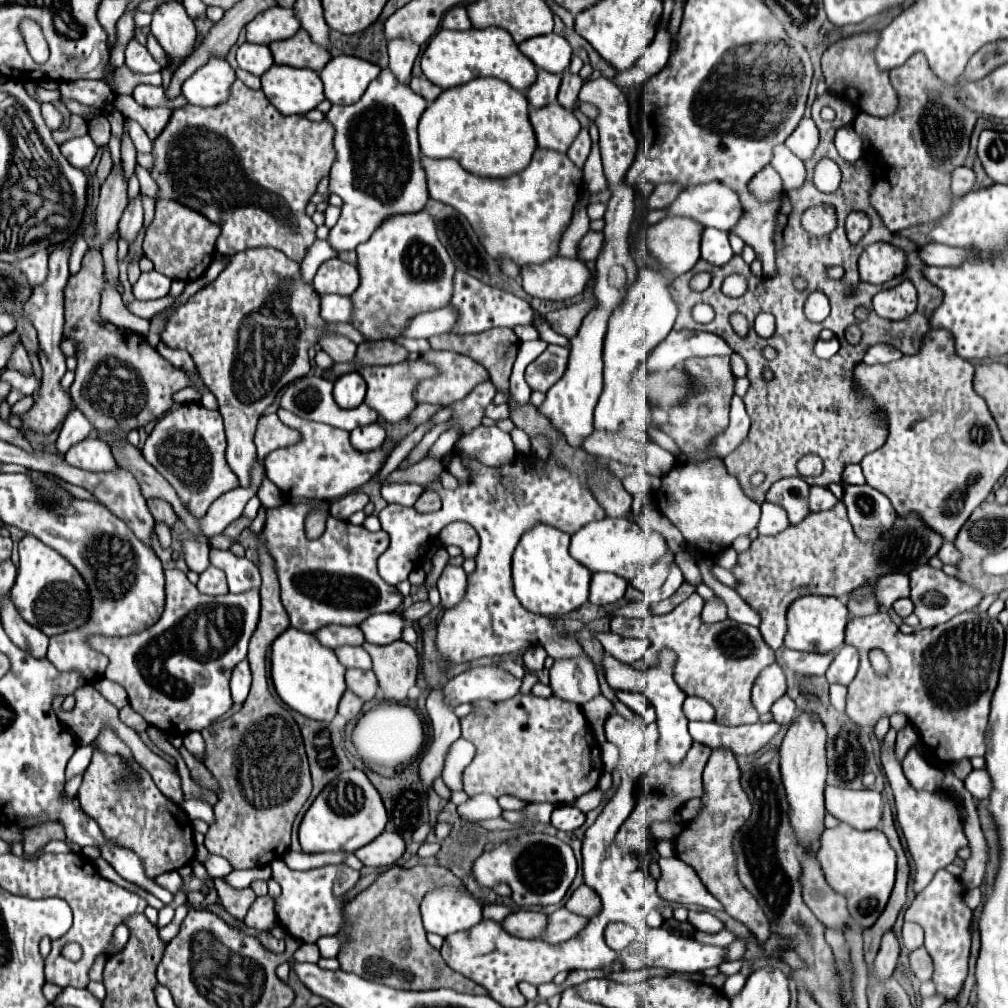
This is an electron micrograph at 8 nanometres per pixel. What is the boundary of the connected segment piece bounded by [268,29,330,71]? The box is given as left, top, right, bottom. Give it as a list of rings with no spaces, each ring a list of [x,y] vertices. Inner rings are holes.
[[[300,29],[294,37],[274,41],[268,45],[276,65],[292,65],[292,67],[308,67],[314,71],[322,71],[324,65],[330,61],[328,53],[314,45],[310,35]]]

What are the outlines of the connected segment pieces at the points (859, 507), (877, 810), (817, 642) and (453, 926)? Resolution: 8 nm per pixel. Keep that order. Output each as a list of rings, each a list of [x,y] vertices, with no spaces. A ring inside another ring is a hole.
[[[846,485],[842,501],[848,507],[848,517],[856,535],[866,541],[876,539],[876,535],[886,531],[892,519],[896,519],[896,511],[888,497],[868,485]]]
[[[826,787],[826,811],[852,825],[854,829],[878,829],[882,821],[882,795],[874,789],[848,791],[840,787]]]
[[[808,595],[804,599],[798,599],[798,603],[792,603],[788,611],[788,633],[784,645],[788,649],[802,653],[818,653],[818,655],[832,653],[844,645],[846,623],[848,623],[848,609],[844,601],[836,597]]]
[[[442,885],[422,899],[424,929],[442,937],[466,931],[482,919],[482,905],[456,885]]]

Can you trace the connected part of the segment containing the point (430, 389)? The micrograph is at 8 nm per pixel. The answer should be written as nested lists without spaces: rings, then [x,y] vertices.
[[[430,349],[426,353],[420,353],[420,359],[426,361],[426,363],[432,363],[438,369],[438,373],[428,377],[428,379],[422,379],[416,385],[416,389],[414,389],[416,403],[436,403],[436,405],[454,403],[454,401],[464,399],[464,395],[468,395],[474,385],[478,385],[478,383],[488,379],[488,371],[484,367],[480,367],[474,359],[470,359],[466,355],[460,355],[460,353]]]

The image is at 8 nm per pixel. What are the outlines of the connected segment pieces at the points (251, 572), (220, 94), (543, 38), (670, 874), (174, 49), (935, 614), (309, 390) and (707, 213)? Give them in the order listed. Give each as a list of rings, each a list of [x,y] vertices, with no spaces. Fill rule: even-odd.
[[[212,549],[210,551],[210,563],[226,573],[230,593],[246,593],[250,589],[260,587],[260,581],[262,581],[260,571],[246,557],[236,557],[230,551]]]
[[[214,55],[204,67],[184,81],[182,95],[190,105],[216,107],[228,101],[232,83],[236,79],[236,71],[230,67],[226,57]]]
[[[556,33],[540,35],[520,43],[520,51],[540,69],[550,73],[564,73],[572,61],[570,43]]]
[[[678,857],[660,859],[660,879],[658,879],[658,893],[666,901],[676,901],[684,906],[699,906],[705,910],[724,911],[714,895],[702,885],[700,877],[692,867],[688,867]]]
[[[166,3],[152,13],[152,35],[172,65],[180,67],[196,51],[196,27],[182,3]]]
[[[930,565],[918,567],[916,571],[910,573],[910,589],[912,589],[910,599],[914,603],[914,615],[920,619],[922,627],[936,627],[940,623],[946,623],[958,613],[972,611],[982,599],[982,595],[976,589],[968,587],[966,583],[954,577],[948,577],[942,569],[934,569]]]
[[[302,377],[302,379],[290,383],[284,389],[280,407],[288,409],[288,411],[292,411],[292,413],[296,413],[296,415],[300,415],[304,419],[320,421],[320,423],[326,423],[326,425],[332,425],[332,427],[340,427],[340,429],[346,429],[346,431],[376,423],[376,419],[378,419],[376,411],[368,409],[364,403],[358,405],[356,409],[340,409],[336,405],[336,401],[332,399],[332,383],[328,379],[324,379],[324,377]]]
[[[724,183],[690,187],[666,207],[666,217],[688,217],[704,227],[730,231],[742,215],[742,205],[732,189]]]

